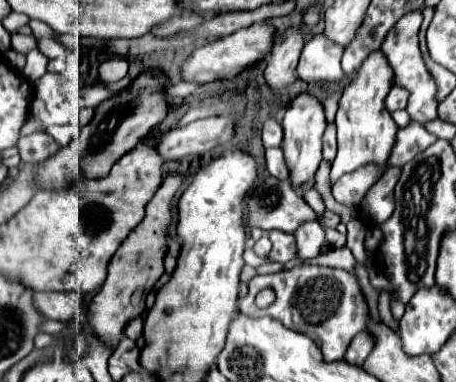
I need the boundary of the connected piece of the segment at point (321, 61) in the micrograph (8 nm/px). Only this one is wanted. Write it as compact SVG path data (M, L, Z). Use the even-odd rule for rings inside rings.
M322 33L314 35L306 41L300 63L298 63L298 79L312 83L316 87L328 87L332 83L344 81L344 73L340 69L342 49L336 43L330 43Z

